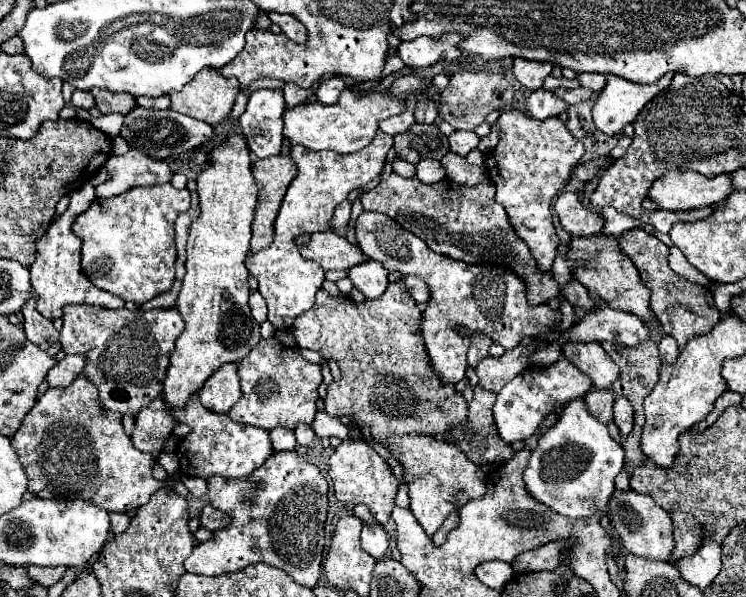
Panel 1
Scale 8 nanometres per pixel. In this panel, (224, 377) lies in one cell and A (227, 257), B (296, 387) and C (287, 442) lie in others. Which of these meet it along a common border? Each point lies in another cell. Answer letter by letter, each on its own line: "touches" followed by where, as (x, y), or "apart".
A: touches (214, 372)
B: touches (240, 388)
C: apart

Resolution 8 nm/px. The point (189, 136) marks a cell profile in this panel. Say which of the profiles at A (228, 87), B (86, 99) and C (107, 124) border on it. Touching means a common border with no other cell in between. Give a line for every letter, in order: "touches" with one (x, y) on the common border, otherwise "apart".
A: touches (191, 116)
B: apart
C: touches (121, 125)

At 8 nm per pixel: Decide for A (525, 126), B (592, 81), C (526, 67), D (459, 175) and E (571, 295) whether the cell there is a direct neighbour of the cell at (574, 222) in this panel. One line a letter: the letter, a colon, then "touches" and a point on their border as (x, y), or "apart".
A: touches (553, 200)
B: apart
C: apart
D: apart
E: apart

